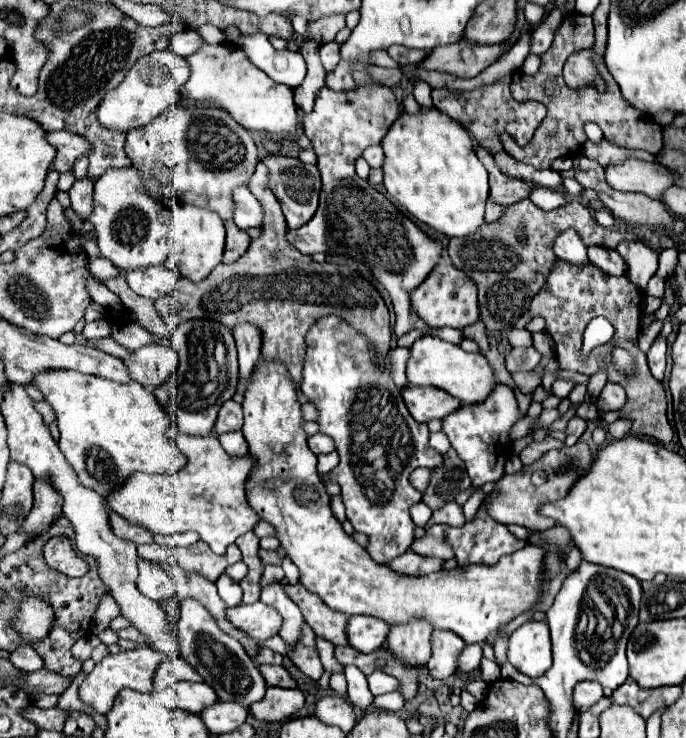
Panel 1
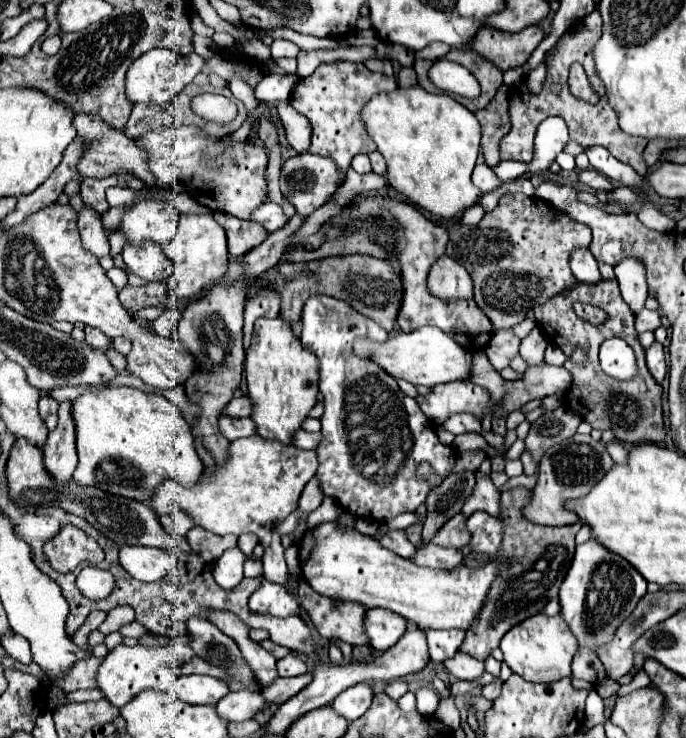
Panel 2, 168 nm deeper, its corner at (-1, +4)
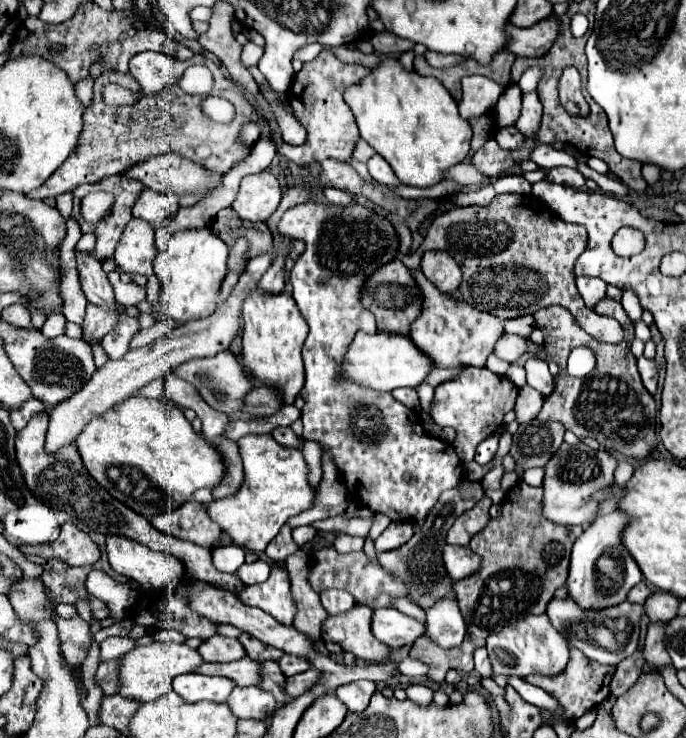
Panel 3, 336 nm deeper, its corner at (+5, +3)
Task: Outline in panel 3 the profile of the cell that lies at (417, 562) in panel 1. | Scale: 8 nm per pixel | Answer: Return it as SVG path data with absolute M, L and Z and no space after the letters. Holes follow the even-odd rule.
M445 545L443 559L445 559L447 573L451 575L453 581L465 579L465 577L477 573L481 567L481 557L477 553L473 553L469 547Z

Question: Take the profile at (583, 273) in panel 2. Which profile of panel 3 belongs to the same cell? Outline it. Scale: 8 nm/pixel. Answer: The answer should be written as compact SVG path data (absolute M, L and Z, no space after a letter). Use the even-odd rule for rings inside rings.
M579 277L577 279L577 289L583 295L583 301L589 309L593 309L601 299L605 299L605 291L607 291L607 283L595 277Z

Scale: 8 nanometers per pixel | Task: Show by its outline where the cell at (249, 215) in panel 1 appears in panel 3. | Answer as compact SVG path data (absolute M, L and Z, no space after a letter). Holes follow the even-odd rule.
M315 201L301 203L301 205L289 209L289 211L283 215L283 219L279 221L279 231L281 231L283 235L299 237L299 239L303 239L305 245L307 245L303 257L299 257L297 263L293 265L293 269L291 269L293 299L297 301L301 315L303 315L305 321L309 323L309 335L307 335L305 345L303 345L303 363L305 363L305 385L303 385L303 389L301 389L301 397L305 399L305 407L301 409L301 421L303 421L303 425L305 425L303 439L315 439L315 441L319 441L323 449L331 451L333 461L335 461L335 465L337 465L337 469L339 469L341 473L349 473L349 471L351 471L351 473L357 475L359 499L361 499L371 511L375 511L375 513L385 513L385 515L391 517L391 521L423 521L423 519L429 515L429 511L433 509L433 505L437 503L439 495L441 495L443 491L447 491L447 489L457 487L457 485L461 483L461 479L463 479L464 466L463 463L459 461L459 457L457 453L455 453L453 445L449 445L449 443L445 443L445 441L441 441L441 439L437 439L437 437L427 435L427 433L423 431L423 427L421 427L421 415L419 415L415 409L409 409L409 407L405 407L403 403L399 403L397 399L393 399L391 393L373 393L371 389L365 389L365 387L359 387L359 385L353 385L353 383L347 383L347 381L341 381L341 379L339 379L339 369L341 369L341 361L343 361L345 349L347 349L349 343L353 341L355 333L357 333L357 331L367 331L367 333L375 333L375 331L377 331L377 329L375 329L375 315L373 315L369 309L365 309L363 303L361 303L361 291L363 291L365 281L367 281L379 267L391 263L391 261L395 259L395 255L399 253L399 233L395 231L393 223L387 219L387 215L385 215L381 209L377 209L377 207L365 207L365 205L361 205L359 201L353 201L353 203L347 205L347 207L329 205L329 203L315 203ZM405 473L415 475L415 481L413 481L413 483L407 483L407 481L403 479Z

